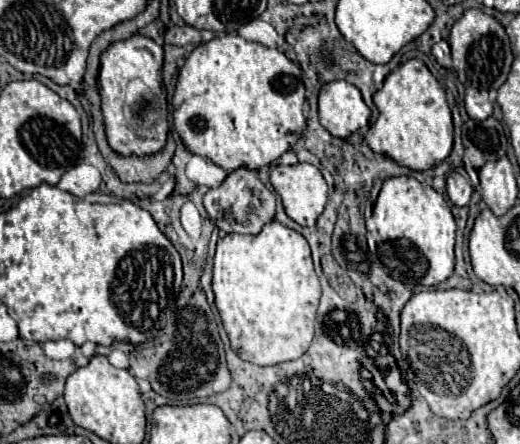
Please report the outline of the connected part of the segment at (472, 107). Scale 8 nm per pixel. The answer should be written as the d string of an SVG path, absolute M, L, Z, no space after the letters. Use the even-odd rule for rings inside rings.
M467 87L465 91L465 109L467 115L475 121L483 121L491 117L493 103L487 97L487 89L483 87Z

